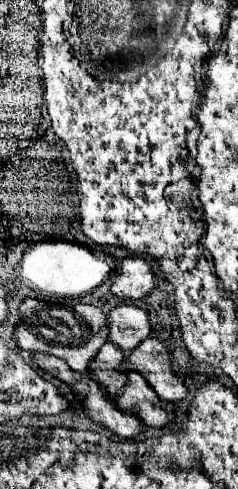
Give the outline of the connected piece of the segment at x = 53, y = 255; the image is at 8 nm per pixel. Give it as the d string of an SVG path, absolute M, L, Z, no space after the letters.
M39 241L33 243L19 261L21 283L49 297L83 297L103 283L109 275L109 265L97 259L87 247L69 241Z

